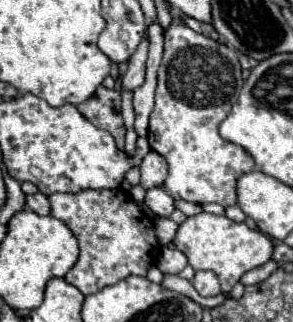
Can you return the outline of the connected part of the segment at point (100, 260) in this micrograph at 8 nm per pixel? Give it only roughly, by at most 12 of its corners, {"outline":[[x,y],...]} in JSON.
{"outline":[[127,191],[53,193],[79,239],[65,279],[93,295],[145,277],[161,245]]}

